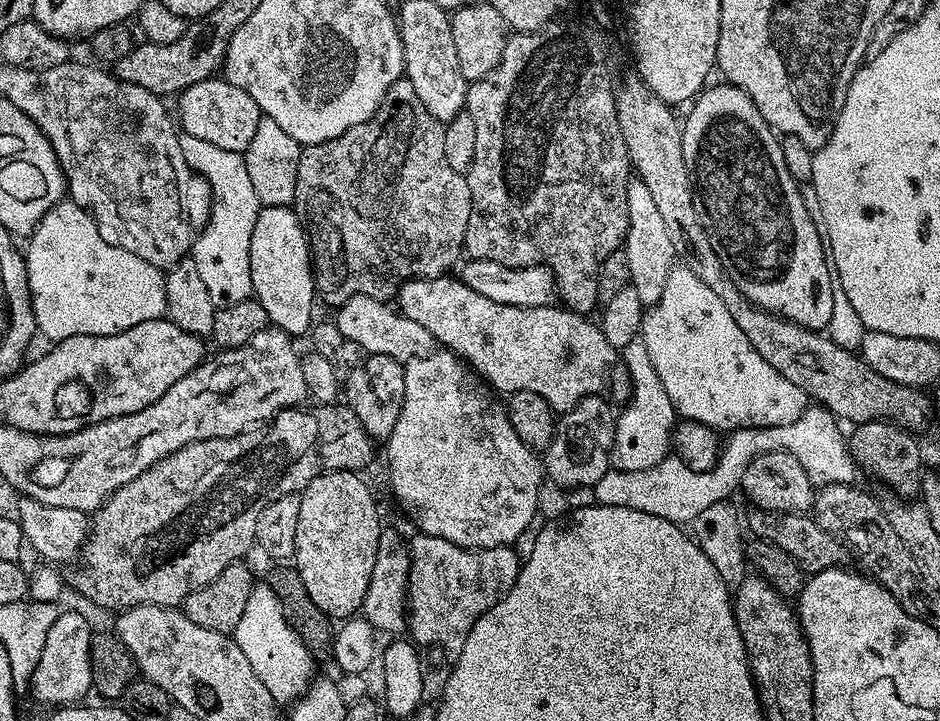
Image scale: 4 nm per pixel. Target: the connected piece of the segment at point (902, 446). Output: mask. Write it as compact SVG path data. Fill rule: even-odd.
M871 420L855 425L847 437L848 450L861 473L869 472L876 480L888 487L889 493L901 498L916 498L920 494L920 444L913 433L889 424L886 420Z

